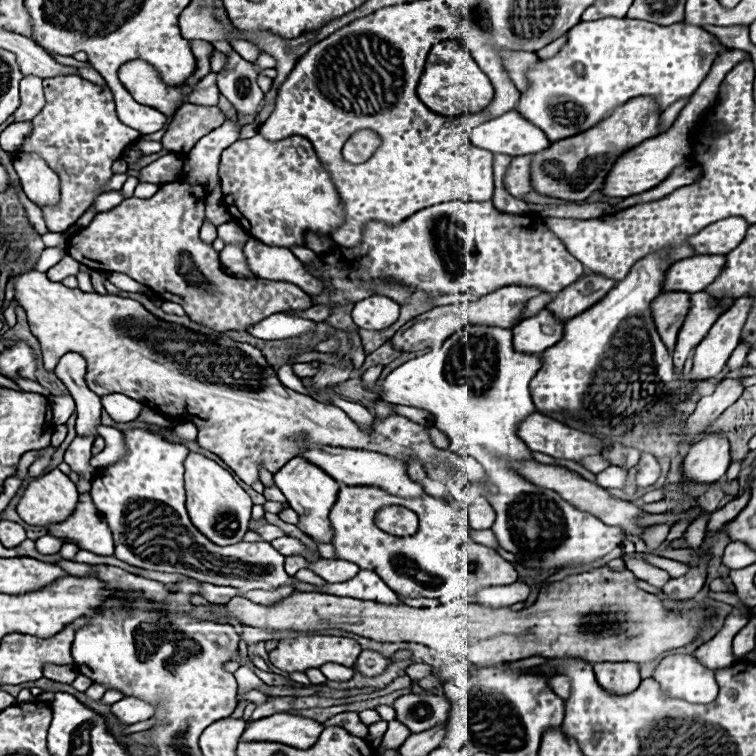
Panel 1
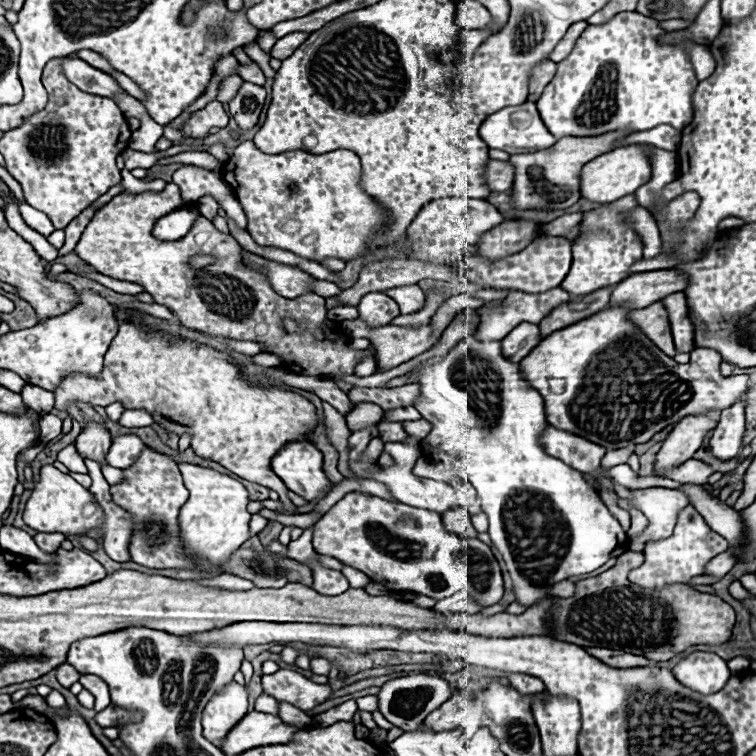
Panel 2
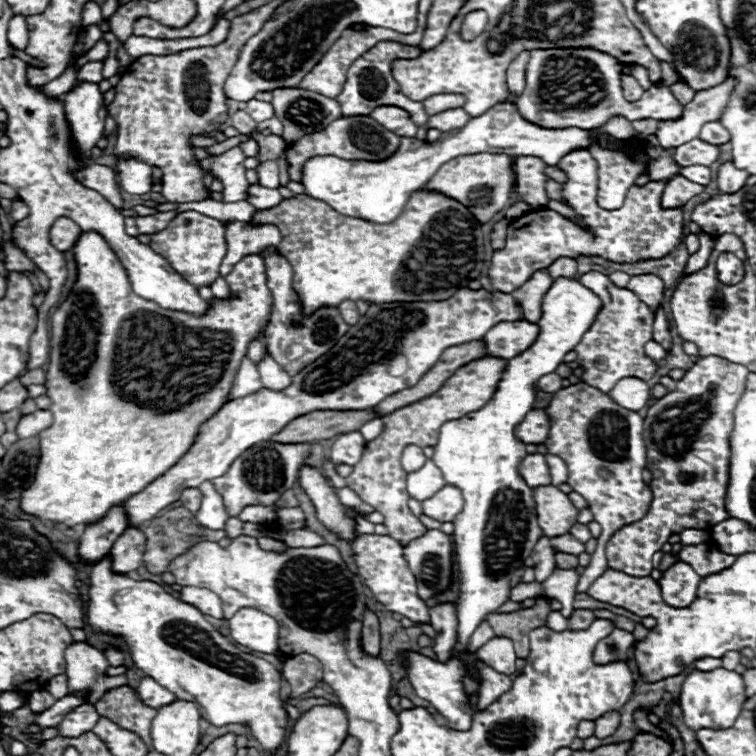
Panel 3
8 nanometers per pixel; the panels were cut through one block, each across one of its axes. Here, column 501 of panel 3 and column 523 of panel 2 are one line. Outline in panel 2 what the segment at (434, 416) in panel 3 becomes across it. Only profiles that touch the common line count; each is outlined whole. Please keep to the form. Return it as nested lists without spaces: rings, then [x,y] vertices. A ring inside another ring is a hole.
[[[606,308],[590,316],[590,320],[580,320],[570,328],[562,328],[562,332],[554,332],[554,336],[542,340],[526,360],[520,360],[524,380],[528,380],[528,384],[544,398],[550,426],[582,436],[608,450],[616,450],[630,444],[644,444],[684,416],[730,408],[748,390],[746,374],[720,374],[720,364],[716,362],[716,352],[712,348],[696,348],[692,350],[688,364],[678,364],[638,332],[626,316],[626,308]],[[552,384],[558,384],[556,392],[552,392]]]

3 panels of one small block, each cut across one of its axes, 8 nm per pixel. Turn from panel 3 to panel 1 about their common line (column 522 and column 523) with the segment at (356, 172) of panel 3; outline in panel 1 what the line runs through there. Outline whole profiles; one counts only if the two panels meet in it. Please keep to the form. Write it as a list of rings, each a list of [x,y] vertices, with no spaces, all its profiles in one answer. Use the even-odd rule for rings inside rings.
[[[516,110],[476,126],[470,138],[474,146],[482,150],[492,154],[508,154],[512,158],[536,154],[550,146],[546,134],[540,128],[534,128],[534,124],[530,124],[526,118],[518,116]]]

